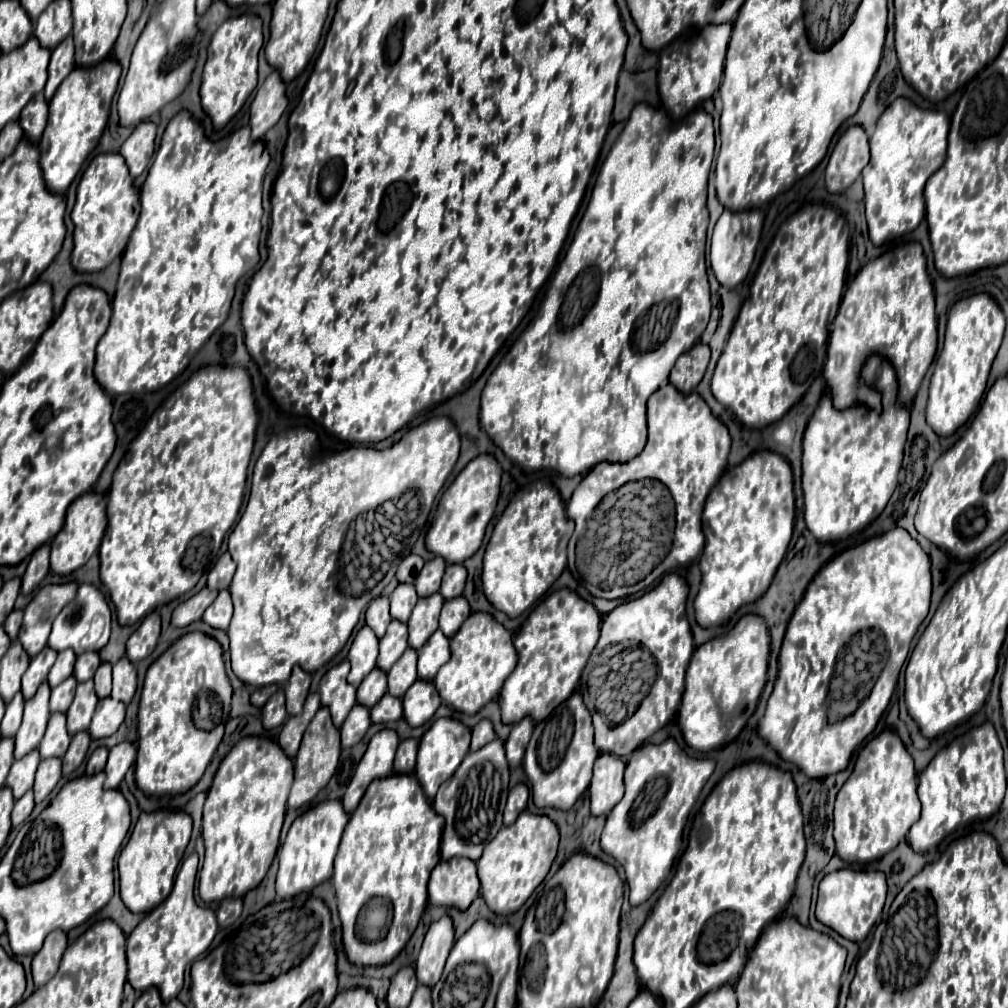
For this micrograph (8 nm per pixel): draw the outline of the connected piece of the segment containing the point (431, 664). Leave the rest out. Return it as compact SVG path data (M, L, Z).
M437 629L429 637L429 643L425 643L425 647L421 647L419 651L419 665L417 665L419 677L425 681L433 681L439 667L447 661L449 661L449 639Z

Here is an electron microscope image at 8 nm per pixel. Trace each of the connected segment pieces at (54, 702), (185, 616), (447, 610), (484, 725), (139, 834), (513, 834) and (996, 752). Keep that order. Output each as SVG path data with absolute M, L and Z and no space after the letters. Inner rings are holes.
M69 677L61 685L57 685L55 689L51 689L51 699L49 699L51 713L55 713L55 711L65 713L69 709L71 701L73 701L73 695L75 695L75 687L77 687L75 677Z
M207 587L201 589L197 595L189 597L187 601L183 601L183 603L179 603L175 607L171 623L175 627L187 627L189 623L199 621L201 615L203 615L203 611L215 601L215 597L217 597L217 591L209 591Z
M461 595L457 599L449 599L443 603L443 611L441 611L441 619L439 619L439 629L447 635L453 637L457 633L457 629L461 627L461 623L471 615L471 607L467 603L467 599Z
M481 719L475 727L473 727L473 739L471 739L471 751L477 751L481 749L485 743L493 741L497 735L495 735L495 729L493 729L493 723L489 719Z
M153 811L141 813L133 833L123 847L117 867L121 881L121 899L133 913L147 913L157 907L173 887L177 865L191 837L191 817L185 811Z
M523 811L517 821L509 827L501 827L489 847L485 847L481 859L477 861L477 875L481 881L481 897L487 907L497 915L515 913L535 891L535 887L545 879L559 845L557 825L547 815L533 815Z
M991 721L973 727L965 735L957 737L945 749L941 749L931 763L919 775L919 801L923 805L921 819L911 827L907 843L923 853L951 833L961 821L987 819L999 811L1005 795L1005 771L1003 751Z

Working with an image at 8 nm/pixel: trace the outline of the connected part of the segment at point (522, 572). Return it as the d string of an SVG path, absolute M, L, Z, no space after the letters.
M547 479L519 489L499 517L483 557L483 591L491 605L509 617L529 609L561 575L567 565L567 543L573 521L565 515L565 503Z

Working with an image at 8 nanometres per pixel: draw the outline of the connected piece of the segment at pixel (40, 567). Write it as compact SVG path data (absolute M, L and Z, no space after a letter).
M41 545L29 559L29 565L27 565L27 571L23 575L23 585L21 585L21 591L23 593L31 593L41 581L43 577L47 575L49 571L49 545Z

